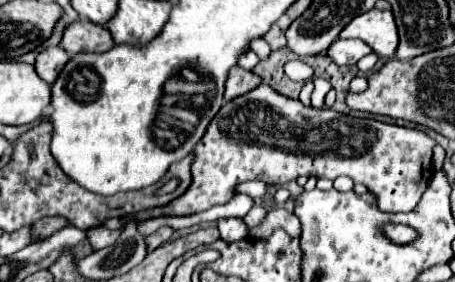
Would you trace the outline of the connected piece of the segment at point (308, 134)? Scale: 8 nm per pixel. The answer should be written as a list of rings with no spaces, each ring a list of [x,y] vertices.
[[[260,84],[248,94],[242,94],[234,100],[228,100],[222,104],[218,114],[208,124],[206,134],[194,148],[194,160],[192,160],[192,184],[188,190],[174,198],[168,206],[142,210],[136,214],[128,214],[120,218],[122,226],[118,230],[108,230],[104,226],[92,228],[88,232],[88,240],[94,250],[100,250],[104,246],[114,244],[118,234],[124,232],[124,226],[128,222],[136,222],[136,218],[158,218],[158,216],[190,216],[204,212],[212,206],[226,204],[234,194],[236,186],[248,180],[264,180],[268,184],[286,184],[290,180],[296,180],[298,176],[314,176],[314,178],[330,178],[336,180],[338,176],[348,176],[358,184],[364,184],[378,200],[380,210],[384,212],[410,212],[422,192],[426,190],[426,182],[432,176],[432,148],[436,146],[436,140],[424,134],[416,128],[404,128],[396,124],[384,124],[370,118],[354,118],[340,114],[332,108],[312,108],[304,106],[300,100],[288,98],[284,94],[276,94],[272,86]]]

